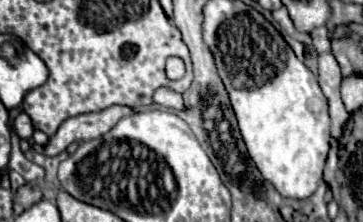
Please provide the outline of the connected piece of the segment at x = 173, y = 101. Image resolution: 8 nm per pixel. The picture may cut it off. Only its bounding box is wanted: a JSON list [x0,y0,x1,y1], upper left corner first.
[154,87,184,109]

